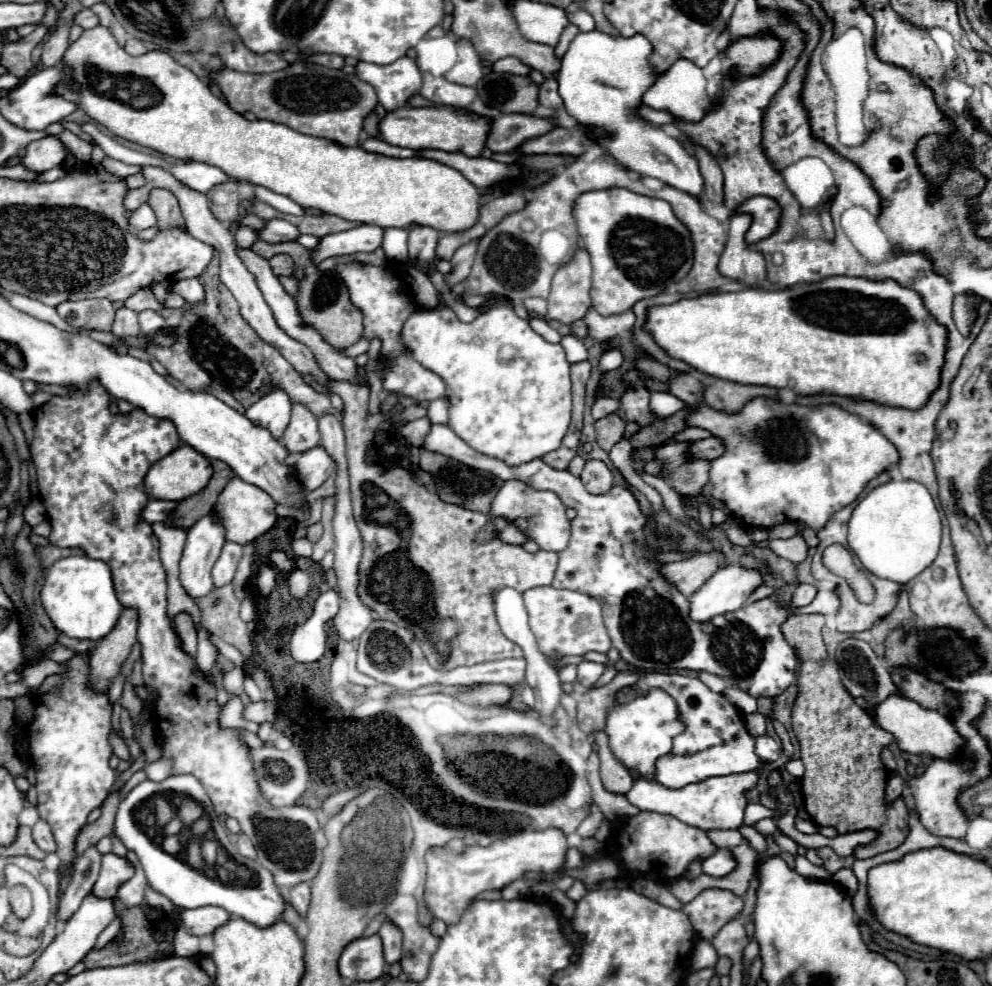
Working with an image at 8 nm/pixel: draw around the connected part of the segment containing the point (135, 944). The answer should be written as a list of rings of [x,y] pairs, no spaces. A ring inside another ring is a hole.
[[[115,898],[113,904],[115,904],[117,916],[121,918],[121,940],[113,938],[113,940],[107,942],[101,950],[87,952],[85,958],[83,958],[87,970],[91,970],[91,968],[105,968],[105,966],[121,966],[121,964],[137,962],[137,958],[155,958],[155,956],[159,956],[159,954],[171,954],[171,950],[173,950],[171,944],[167,944],[167,942],[157,942],[157,940],[151,936],[149,920],[145,918],[145,912],[143,912],[141,906],[127,908],[119,898]]]

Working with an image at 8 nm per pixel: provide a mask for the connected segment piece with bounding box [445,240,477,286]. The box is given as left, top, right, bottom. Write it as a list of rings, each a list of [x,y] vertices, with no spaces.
[[[477,240],[463,244],[463,246],[453,254],[453,258],[451,258],[453,270],[451,270],[451,274],[445,276],[445,280],[449,282],[449,286],[455,286],[455,284],[463,282],[463,280],[469,276],[471,266],[473,266],[473,260],[475,260],[475,252],[477,252]]]

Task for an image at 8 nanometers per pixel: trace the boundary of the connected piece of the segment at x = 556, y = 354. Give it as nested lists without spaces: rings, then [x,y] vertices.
[[[497,304],[495,308],[483,312],[481,316],[477,316],[473,322],[465,324],[461,322],[455,312],[447,306],[443,308],[437,308],[437,310],[417,310],[413,312],[413,316],[405,322],[403,326],[403,340],[405,344],[413,350],[415,358],[429,370],[433,370],[435,374],[439,374],[441,378],[445,378],[445,384],[447,384],[447,400],[449,400],[449,420],[447,420],[447,426],[461,438],[465,440],[473,450],[485,454],[485,456],[493,456],[497,460],[503,460],[505,464],[509,466],[519,466],[519,464],[525,464],[525,462],[531,462],[535,458],[541,458],[543,454],[547,452],[553,452],[557,450],[557,446],[561,444],[563,436],[565,436],[565,430],[569,426],[569,420],[571,420],[571,380],[569,380],[569,362],[565,360],[565,350],[561,348],[561,344],[551,344],[547,342],[545,338],[541,338],[537,332],[533,332],[533,328],[529,326],[527,320],[519,318],[511,306],[505,306],[505,304]]]

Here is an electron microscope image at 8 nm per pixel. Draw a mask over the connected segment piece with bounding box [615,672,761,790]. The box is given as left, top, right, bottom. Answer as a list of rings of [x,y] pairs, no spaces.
[[[645,672],[633,686],[623,686],[615,702],[627,704],[633,698],[645,696],[651,688],[665,690],[677,704],[679,720],[683,722],[685,730],[673,738],[673,748],[665,756],[657,758],[655,762],[655,782],[679,790],[687,784],[701,782],[711,776],[727,776],[727,774],[741,774],[751,772],[761,766],[755,754],[755,740],[747,732],[741,714],[735,714],[735,706],[723,696],[713,692],[705,686],[699,678],[689,678],[683,674],[663,674],[663,672]]]

